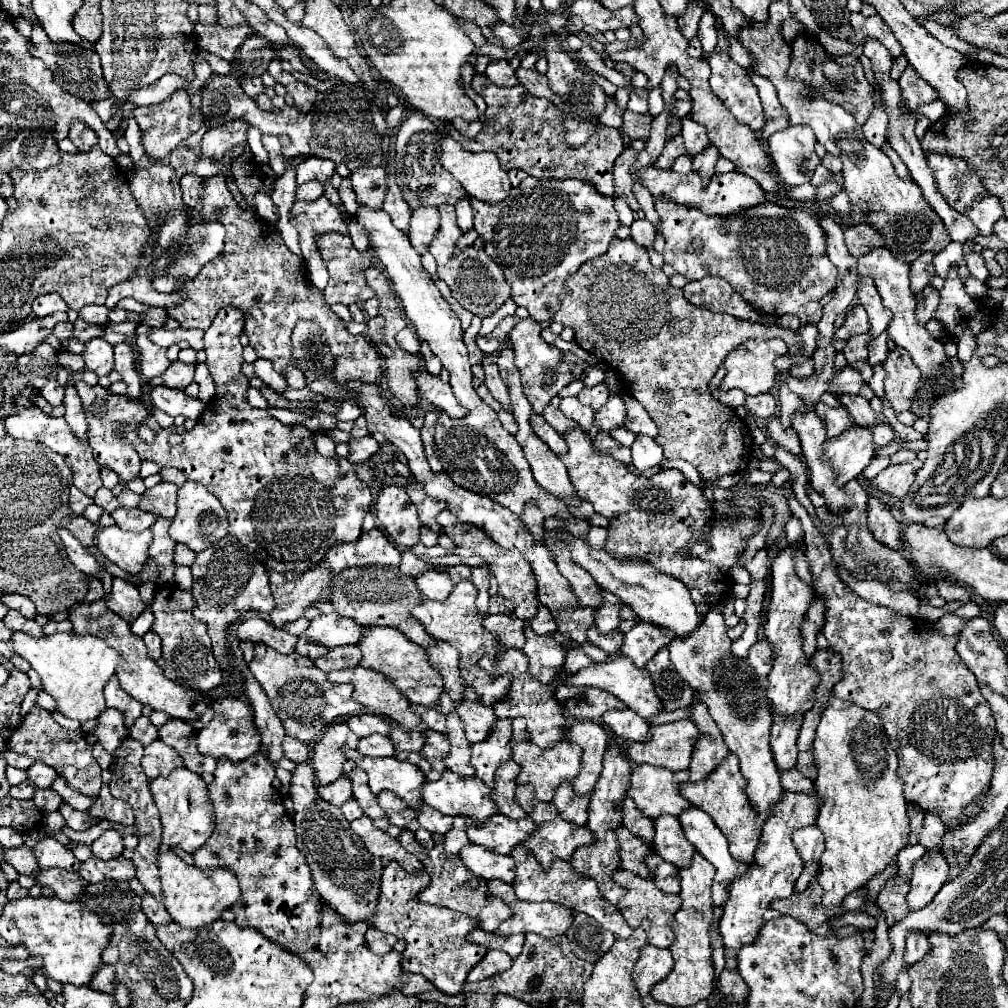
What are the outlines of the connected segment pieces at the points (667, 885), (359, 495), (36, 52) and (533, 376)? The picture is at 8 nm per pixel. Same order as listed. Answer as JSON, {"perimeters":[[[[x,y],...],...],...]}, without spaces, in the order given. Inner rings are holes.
{"perimeters":[[[[651,854],[647,860],[647,866],[653,870],[655,878],[655,886],[661,888],[667,894],[679,894],[681,890],[681,878],[679,878],[679,868],[663,858],[659,858],[657,854]]],[[[225,306],[217,312],[217,318],[209,326],[209,330],[203,336],[203,346],[207,352],[207,368],[215,380],[217,394],[207,402],[201,418],[193,426],[193,430],[185,430],[179,426],[161,428],[153,416],[145,420],[149,428],[157,432],[157,438],[151,446],[143,444],[139,436],[135,434],[133,424],[125,424],[117,428],[117,434],[133,442],[135,452],[141,460],[153,460],[161,466],[175,466],[181,472],[185,472],[187,480],[201,482],[213,496],[219,498],[223,508],[229,514],[229,534],[235,536],[245,550],[263,562],[267,570],[275,572],[305,572],[319,564],[327,550],[341,542],[353,542],[361,534],[361,522],[365,512],[371,506],[371,492],[369,488],[357,478],[357,474],[349,472],[343,478],[339,476],[339,460],[337,458],[325,458],[315,448],[315,438],[301,438],[291,432],[291,426],[279,422],[269,412],[263,412],[259,408],[253,408],[247,402],[247,388],[249,380],[241,372],[243,366],[243,346],[239,342],[239,336],[243,332],[245,314],[241,308]],[[169,434],[181,434],[183,442],[179,446],[169,444]]],[[[33,26],[33,36],[31,36],[31,42],[29,42],[29,50],[35,58],[41,58],[47,64],[47,68],[53,72],[57,82],[61,86],[65,86],[65,90],[69,90],[73,96],[77,96],[85,102],[109,98],[109,88],[105,86],[103,70],[101,70],[97,52],[81,50],[81,46],[57,46],[57,44],[49,42],[49,36],[39,26]]],[[[521,320],[509,334],[509,340],[513,344],[515,350],[515,366],[521,374],[521,386],[523,392],[527,396],[527,400],[533,406],[535,414],[543,414],[543,408],[551,402],[553,396],[557,396],[561,392],[561,388],[565,388],[569,382],[573,382],[573,378],[583,378],[585,370],[591,368],[591,362],[563,362],[563,352],[557,350],[555,346],[547,344],[541,338],[541,326],[533,320]]]]}

